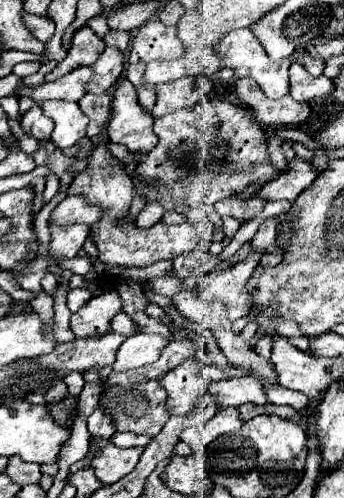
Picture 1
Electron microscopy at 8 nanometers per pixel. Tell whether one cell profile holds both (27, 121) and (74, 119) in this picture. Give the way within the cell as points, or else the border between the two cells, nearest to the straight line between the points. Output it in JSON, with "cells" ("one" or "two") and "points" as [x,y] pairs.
{"cells":"two","points":[[37,103],[37,105],[42,109],[42,112],[45,115],[48,115],[54,121],[55,126],[51,136],[49,137]]}

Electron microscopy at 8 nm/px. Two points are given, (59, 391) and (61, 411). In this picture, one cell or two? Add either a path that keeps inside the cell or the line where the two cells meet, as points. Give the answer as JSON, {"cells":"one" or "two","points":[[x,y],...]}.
{"cells":"two","points":[[47,406],[48,404],[56,404],[56,402],[64,400],[64,398],[66,398],[67,395],[69,395]]}

